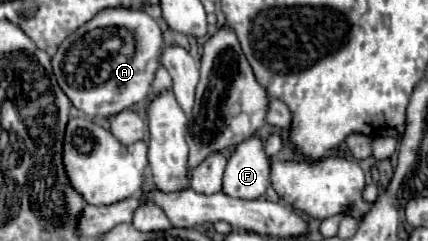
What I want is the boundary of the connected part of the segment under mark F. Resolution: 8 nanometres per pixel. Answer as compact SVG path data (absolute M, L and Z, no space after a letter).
M252 136L234 148L224 172L222 192L232 198L256 200L266 192L268 184L270 176L264 140Z

